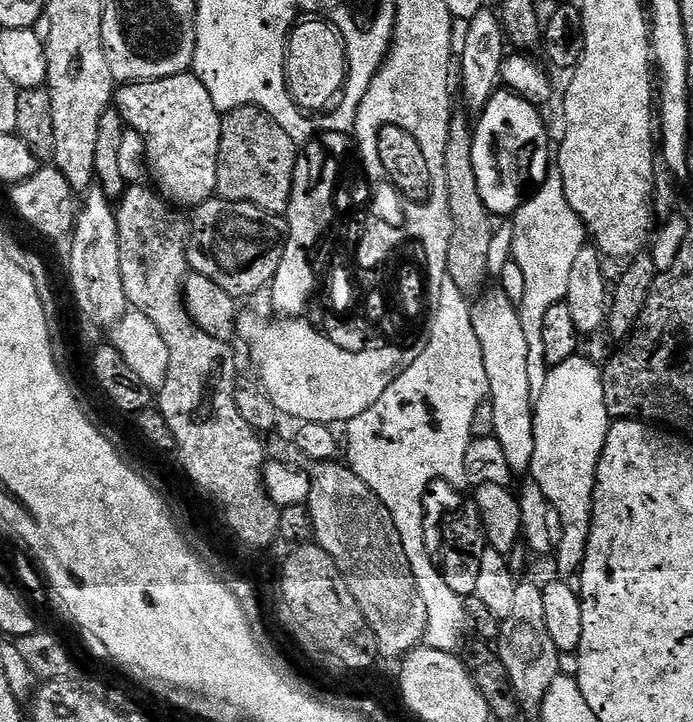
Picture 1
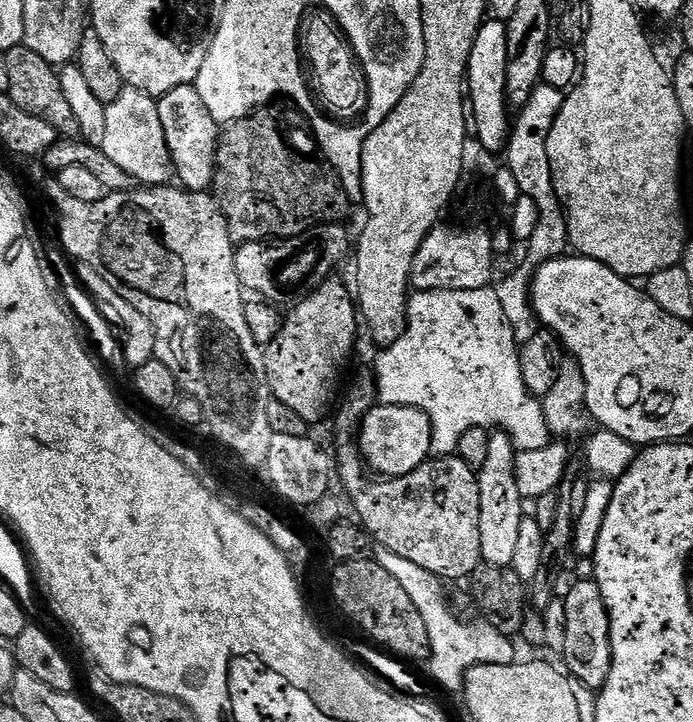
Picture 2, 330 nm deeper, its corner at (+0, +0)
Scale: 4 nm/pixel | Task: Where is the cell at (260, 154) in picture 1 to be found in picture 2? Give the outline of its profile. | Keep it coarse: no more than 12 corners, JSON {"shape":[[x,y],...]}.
{"shape":[[275,118],[221,131],[211,191],[236,242],[300,236],[350,203]]}

